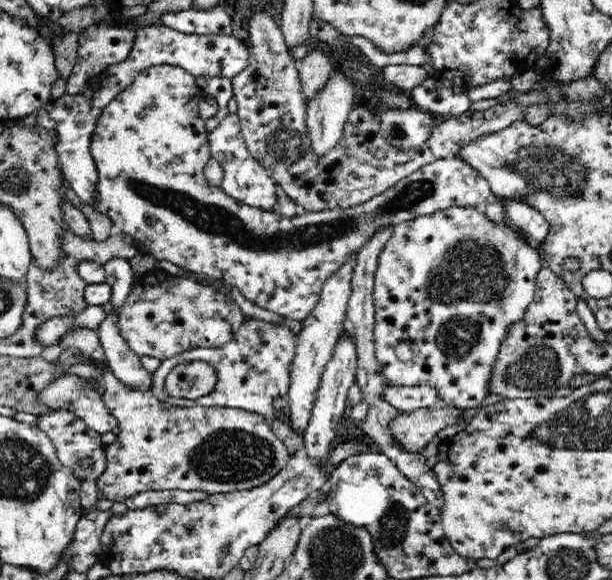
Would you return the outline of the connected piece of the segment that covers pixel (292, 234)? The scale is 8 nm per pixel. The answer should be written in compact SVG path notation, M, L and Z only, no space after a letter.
M159 64L149 66L146 70L143 70L126 90L120 91L108 106L102 108L98 116L98 122L96 122L96 128L94 128L94 134L92 134L92 140L90 140L91 153L92 157L94 157L96 170L98 172L98 179L93 190L93 192L96 192L96 196L94 196L93 199L93 206L98 212L105 214L111 219L117 231L135 237L141 249L152 254L152 256L159 261L166 260L176 266L181 266L189 270L190 273L208 275L211 279L223 280L224 283L238 288L242 295L252 301L256 306L272 311L284 319L303 322L312 313L313 308L316 307L326 280L336 274L336 270L340 268L340 264L344 262L350 254L353 254L354 251L357 253L380 228L384 228L384 226L395 226L400 222L408 222L408 220L418 218L420 215L432 214L434 211L444 210L444 208L451 206L482 208L487 201L492 199L491 188L488 181L484 180L484 177L480 176L480 174L476 172L476 169L468 165L468 162L464 161L464 159L454 156L430 162L426 164L426 166L420 167L420 170L416 170L416 172L406 176L406 178L400 179L400 182L389 187L389 189L385 190L382 194L376 195L374 198L362 204L349 206L347 209L328 209L316 212L298 211L295 217L288 218L284 215L279 215L275 210L268 211L245 205L244 202L237 201L228 196L228 194L223 192L222 188L212 186L206 180L205 174L203 173L204 167L211 157L208 140L209 130L206 128L204 118L199 116L199 102L203 94L204 92L196 83L196 78L188 73L187 70L176 65Z

